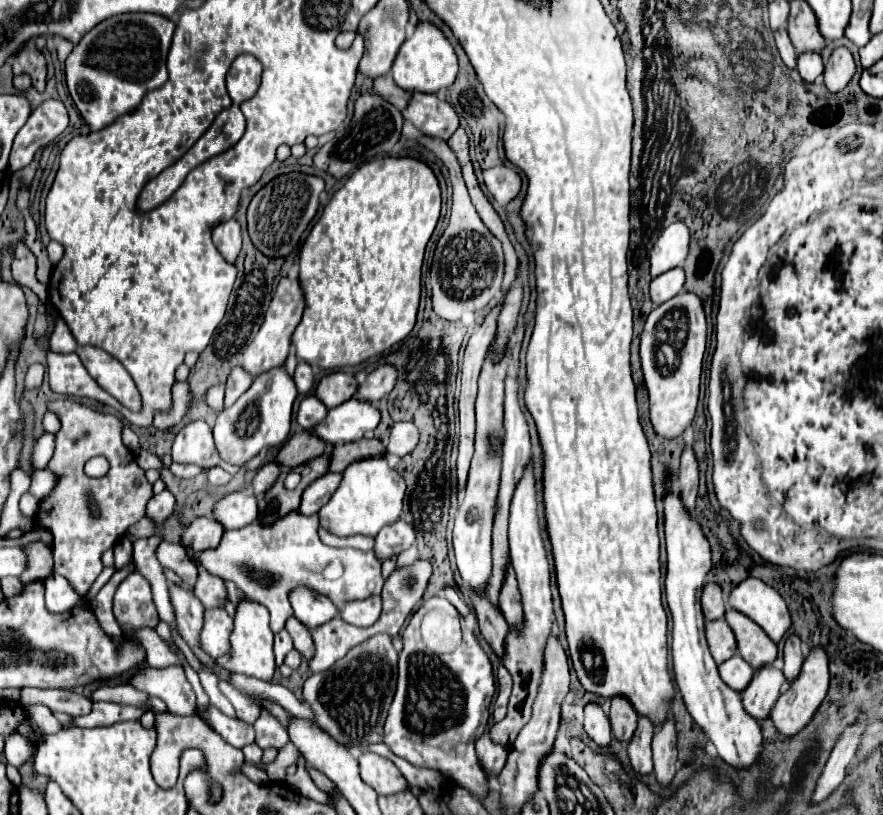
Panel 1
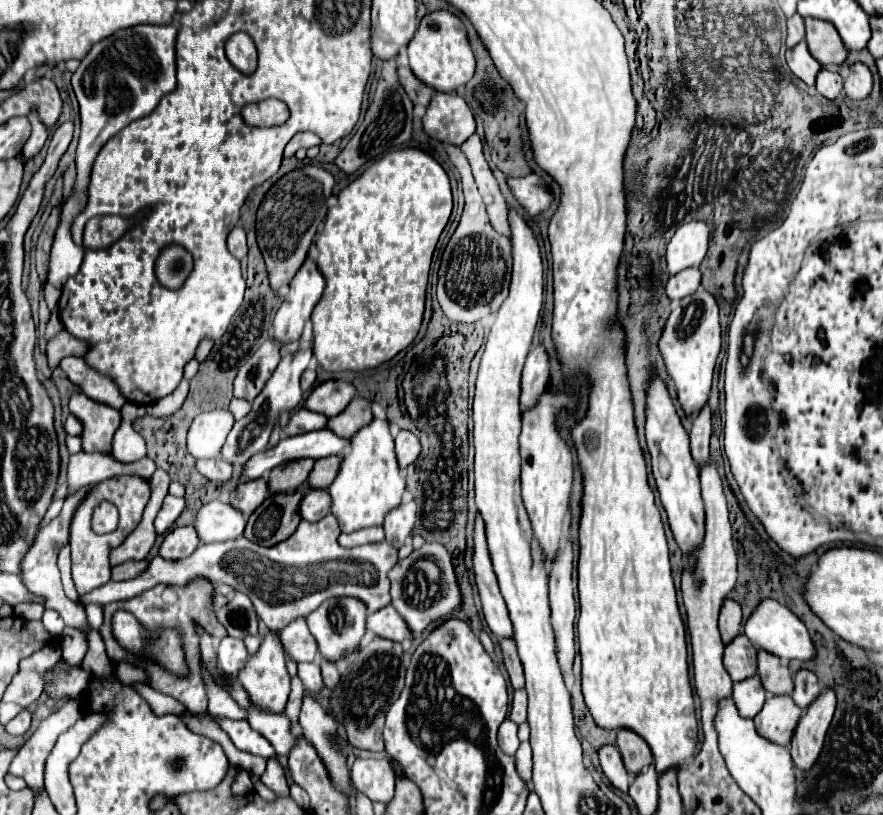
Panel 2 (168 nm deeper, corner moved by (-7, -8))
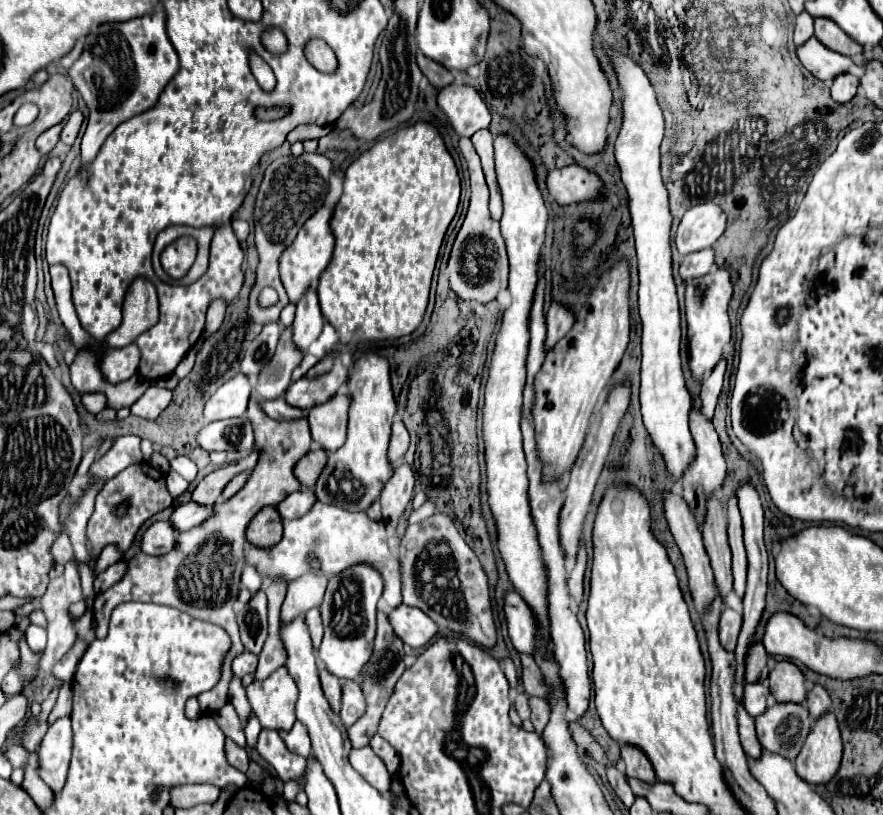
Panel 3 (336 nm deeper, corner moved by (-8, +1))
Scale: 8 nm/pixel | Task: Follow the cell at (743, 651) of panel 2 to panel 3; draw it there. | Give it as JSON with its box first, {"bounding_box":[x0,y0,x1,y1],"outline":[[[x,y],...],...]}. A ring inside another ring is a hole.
{"bounding_box":[744,643,770,683],"outline":[[[752,643],[748,647],[748,663],[744,667],[744,681],[746,683],[756,683],[756,681],[766,681],[770,669],[768,669],[768,653],[764,651],[762,643]]]}

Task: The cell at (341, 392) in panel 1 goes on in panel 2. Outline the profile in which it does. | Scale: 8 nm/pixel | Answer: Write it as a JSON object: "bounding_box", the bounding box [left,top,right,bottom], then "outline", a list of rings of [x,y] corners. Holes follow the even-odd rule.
{"bounding_box":[303,380,355,416],"outline":[[[327,380],[313,388],[303,406],[325,416],[335,416],[343,412],[343,408],[353,400],[353,396],[355,396],[353,384],[341,380]]]}

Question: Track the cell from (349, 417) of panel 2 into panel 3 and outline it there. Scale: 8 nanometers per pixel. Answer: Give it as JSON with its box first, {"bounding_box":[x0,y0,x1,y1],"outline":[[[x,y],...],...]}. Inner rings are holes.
{"bounding_box":[308,391,352,453],"outline":[[[338,391],[328,403],[316,405],[308,411],[312,439],[330,453],[344,443],[350,403],[352,399],[348,395],[342,395],[342,391]]]}

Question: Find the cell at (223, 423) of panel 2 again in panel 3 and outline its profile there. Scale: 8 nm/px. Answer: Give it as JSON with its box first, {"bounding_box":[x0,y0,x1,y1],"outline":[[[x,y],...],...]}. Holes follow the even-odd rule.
{"bounding_box":[204,373,252,423],"outline":[[[238,373],[234,379],[226,381],[204,405],[204,421],[212,423],[218,419],[240,417],[246,413],[246,403],[252,393],[248,377]]]}

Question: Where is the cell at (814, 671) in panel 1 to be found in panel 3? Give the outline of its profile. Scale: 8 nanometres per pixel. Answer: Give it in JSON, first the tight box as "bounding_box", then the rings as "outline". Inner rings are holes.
{"bounding_box":[794,711,842,783],"outline":[[[832,711],[818,717],[800,755],[794,759],[796,773],[806,783],[826,783],[834,777],[842,759],[842,739]]]}

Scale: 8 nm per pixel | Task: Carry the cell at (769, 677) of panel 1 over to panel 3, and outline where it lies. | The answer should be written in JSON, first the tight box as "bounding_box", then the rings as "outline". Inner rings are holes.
{"bounding_box":[756,703,810,761],"outline":[[[774,703],[756,717],[756,735],[762,747],[790,761],[800,753],[810,727],[804,703]]]}

